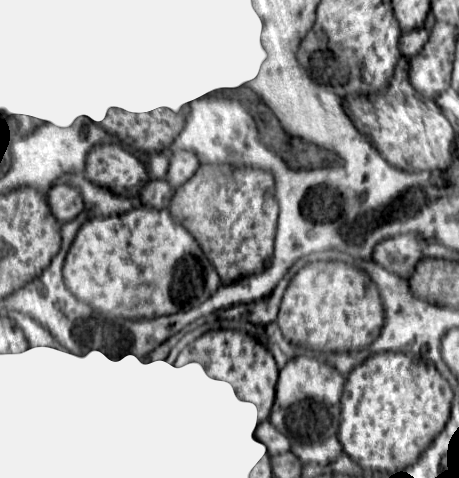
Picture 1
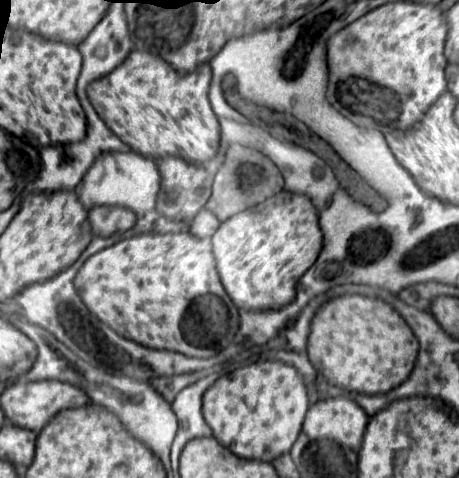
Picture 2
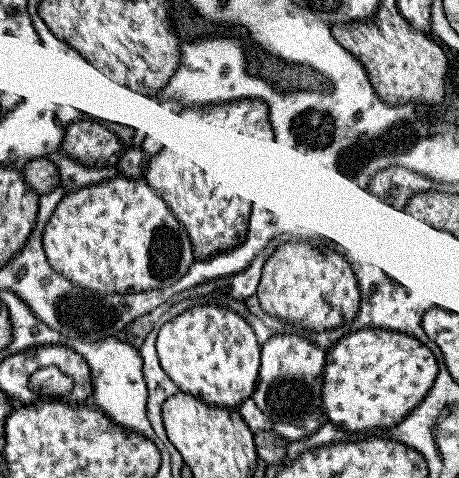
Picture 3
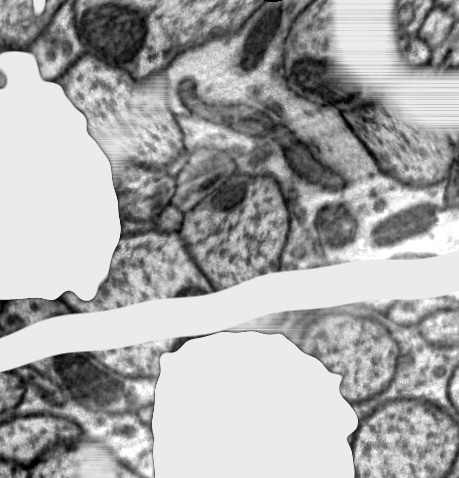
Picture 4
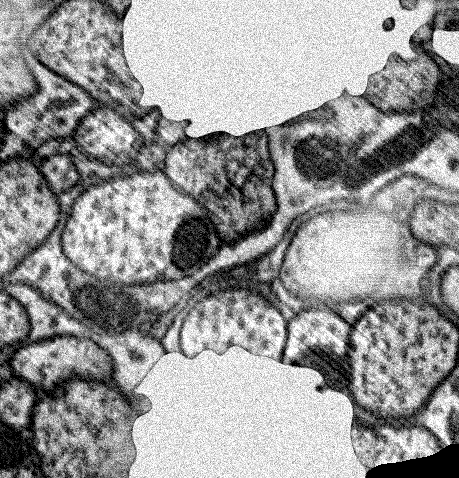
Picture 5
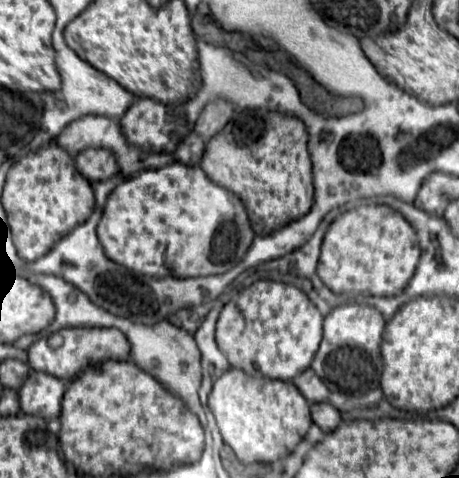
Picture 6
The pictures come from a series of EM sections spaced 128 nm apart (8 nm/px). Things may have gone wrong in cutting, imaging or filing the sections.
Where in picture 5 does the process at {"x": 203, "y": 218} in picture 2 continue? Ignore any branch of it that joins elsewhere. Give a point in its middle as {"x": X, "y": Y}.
{"x": 151, "y": 158}

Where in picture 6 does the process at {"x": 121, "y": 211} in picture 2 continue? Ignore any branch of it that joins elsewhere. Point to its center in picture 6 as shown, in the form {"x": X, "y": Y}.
{"x": 96, "y": 165}

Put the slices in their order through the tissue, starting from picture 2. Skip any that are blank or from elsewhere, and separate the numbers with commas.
2, 4, 6, 5, 1, 3

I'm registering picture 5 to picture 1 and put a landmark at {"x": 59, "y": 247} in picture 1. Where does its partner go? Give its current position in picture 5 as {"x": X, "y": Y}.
{"x": 57, "y": 221}

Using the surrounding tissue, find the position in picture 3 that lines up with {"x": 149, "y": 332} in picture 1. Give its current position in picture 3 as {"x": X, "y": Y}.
{"x": 130, "y": 305}

